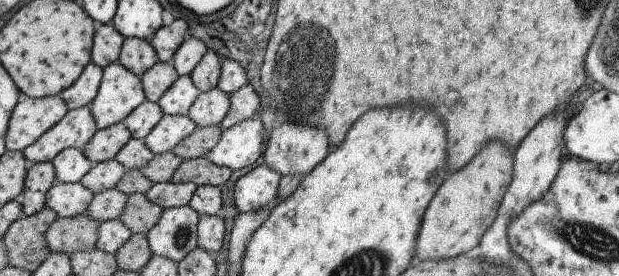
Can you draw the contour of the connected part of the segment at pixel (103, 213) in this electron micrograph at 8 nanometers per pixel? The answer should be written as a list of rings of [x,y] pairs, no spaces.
[[[115,187],[100,190],[93,194],[82,215],[97,222],[118,220],[126,200],[127,195]]]

